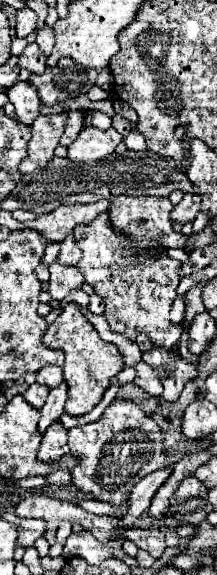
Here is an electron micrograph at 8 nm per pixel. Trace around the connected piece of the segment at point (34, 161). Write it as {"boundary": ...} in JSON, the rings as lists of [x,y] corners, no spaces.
{"boundary":[[[66,112],[52,116],[38,116],[32,122],[32,140],[28,142],[28,156],[20,162],[20,174],[34,172],[36,168],[48,164],[54,156],[54,148],[64,132]]]}

